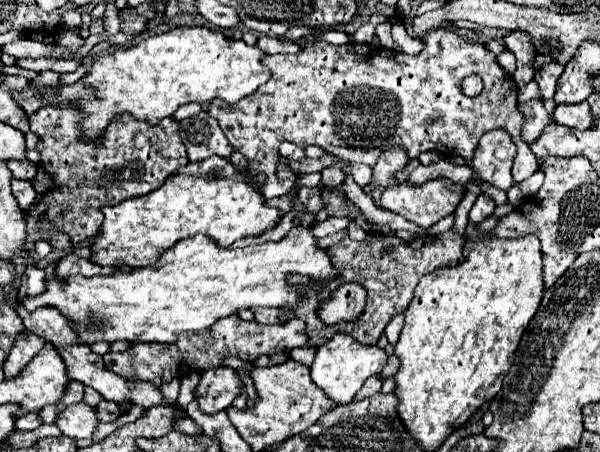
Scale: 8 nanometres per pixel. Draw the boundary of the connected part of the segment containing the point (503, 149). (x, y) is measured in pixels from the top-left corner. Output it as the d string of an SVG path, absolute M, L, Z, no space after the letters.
M503 130L487 132L487 134L479 140L479 144L477 144L477 148L475 148L473 160L467 162L467 166L469 166L475 174L473 174L473 178L467 182L465 198L463 198L461 206L459 206L457 212L455 212L455 226L453 226L453 228L455 228L457 232L465 232L465 226L467 226L467 220L465 220L465 218L467 218L469 210L473 208L473 200L477 200L477 196L483 192L483 184L491 184L491 186L501 188L501 190L509 190L509 188L511 188L511 184L513 184L513 180L511 180L511 169L516 152L517 148L515 144L511 142L511 136L509 136L507 132L503 132Z

